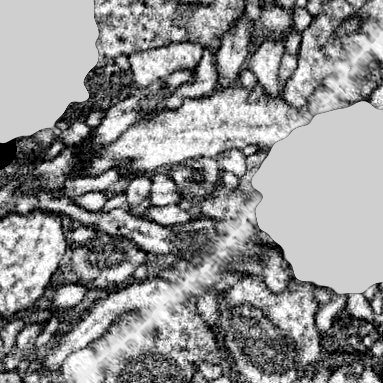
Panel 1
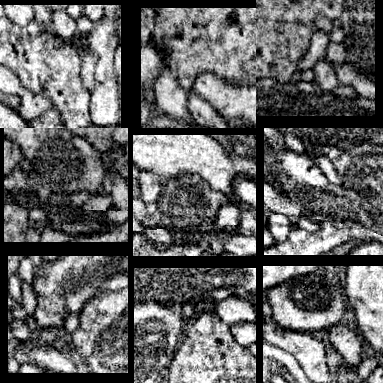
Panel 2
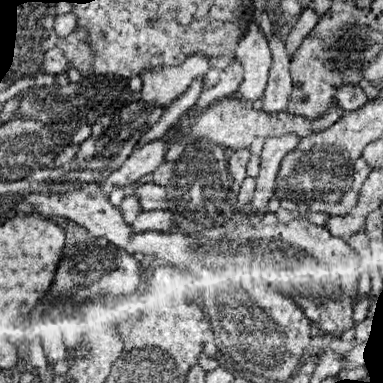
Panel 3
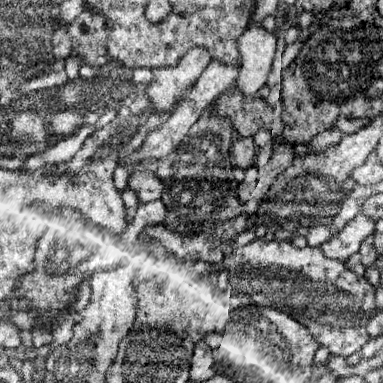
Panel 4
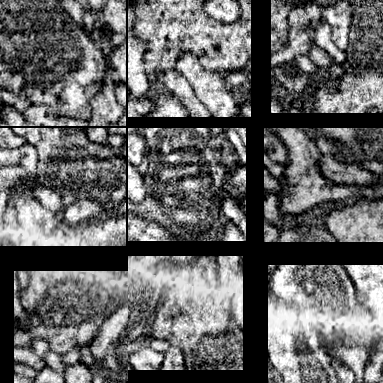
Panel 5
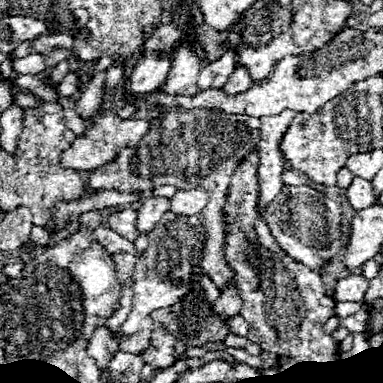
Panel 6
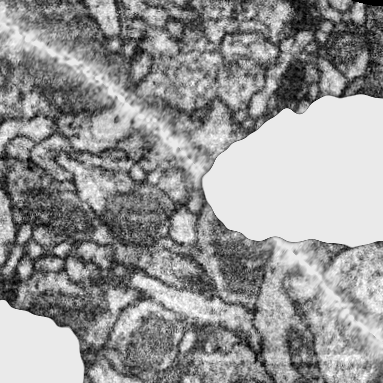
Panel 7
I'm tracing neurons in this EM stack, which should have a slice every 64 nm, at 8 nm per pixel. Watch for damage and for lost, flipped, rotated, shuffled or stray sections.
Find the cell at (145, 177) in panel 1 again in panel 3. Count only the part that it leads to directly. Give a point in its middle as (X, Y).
(129, 208)

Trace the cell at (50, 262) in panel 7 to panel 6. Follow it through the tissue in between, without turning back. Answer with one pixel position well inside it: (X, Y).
(238, 324)

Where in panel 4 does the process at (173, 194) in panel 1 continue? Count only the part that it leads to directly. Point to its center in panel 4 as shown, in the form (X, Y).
(148, 187)

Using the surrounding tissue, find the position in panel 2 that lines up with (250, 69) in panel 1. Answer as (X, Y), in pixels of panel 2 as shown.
(146, 95)

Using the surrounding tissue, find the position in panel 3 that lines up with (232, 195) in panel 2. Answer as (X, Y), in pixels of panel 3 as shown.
(155, 171)

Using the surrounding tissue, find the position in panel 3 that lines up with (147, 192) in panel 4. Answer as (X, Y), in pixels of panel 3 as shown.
(144, 203)

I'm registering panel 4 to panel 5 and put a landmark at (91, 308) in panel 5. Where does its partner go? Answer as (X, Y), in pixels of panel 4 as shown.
(313, 314)

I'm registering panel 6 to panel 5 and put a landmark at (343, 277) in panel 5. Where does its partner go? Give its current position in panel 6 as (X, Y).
(250, 12)

